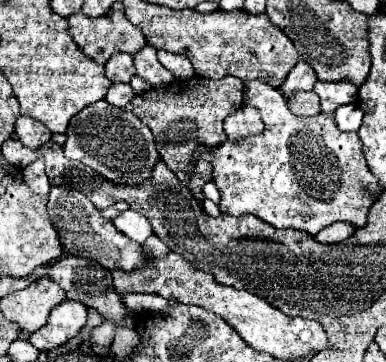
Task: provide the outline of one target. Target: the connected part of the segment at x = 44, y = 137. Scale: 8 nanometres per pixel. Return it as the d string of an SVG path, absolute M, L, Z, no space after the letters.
M20 116L16 120L16 134L18 134L18 140L32 150L46 144L52 136L48 130L44 130L44 124L28 116Z

